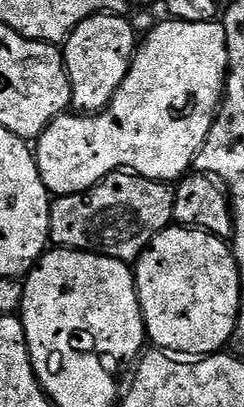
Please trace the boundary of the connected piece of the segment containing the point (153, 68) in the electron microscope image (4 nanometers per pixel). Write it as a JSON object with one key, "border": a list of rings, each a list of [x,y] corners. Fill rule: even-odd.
{"border":[[[170,17],[156,22],[151,31],[142,36],[141,42],[135,49],[135,60],[131,63],[131,72],[121,81],[113,101],[106,111],[97,115],[84,115],[82,113],[64,113],[57,116],[52,123],[39,134],[34,144],[35,164],[41,173],[41,181],[52,196],[72,195],[88,191],[112,173],[119,173],[126,169],[128,172],[144,175],[147,179],[160,179],[162,183],[174,184],[184,178],[194,168],[197,153],[205,145],[205,137],[209,137],[209,129],[215,124],[215,116],[219,113],[219,105],[223,102],[223,92],[227,85],[227,38],[222,22],[194,23],[193,21],[177,21]]]}

